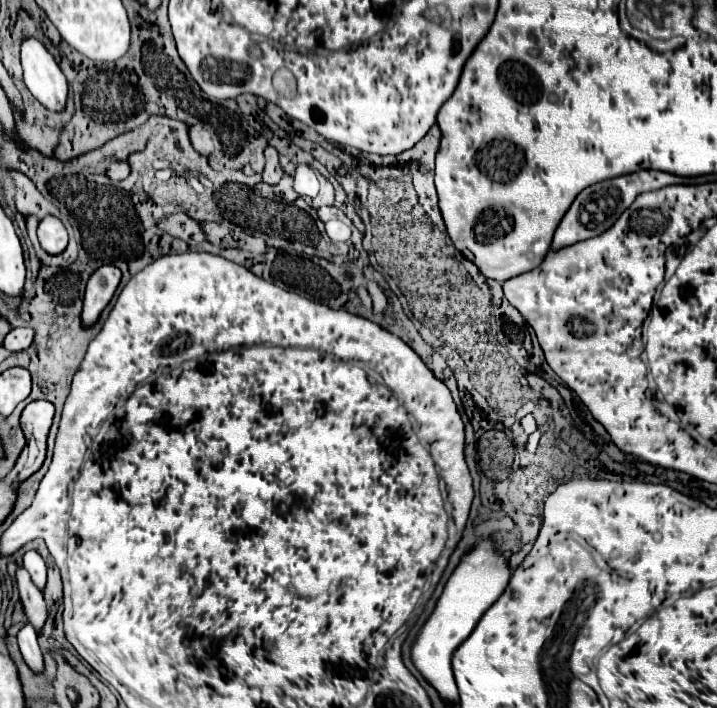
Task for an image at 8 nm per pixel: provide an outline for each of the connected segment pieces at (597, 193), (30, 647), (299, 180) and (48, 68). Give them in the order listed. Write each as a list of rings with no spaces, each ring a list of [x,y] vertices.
[[[639,170],[633,174],[603,180],[599,184],[585,188],[575,198],[575,202],[571,204],[567,214],[563,216],[563,220],[555,232],[551,250],[561,250],[565,246],[571,246],[571,244],[577,244],[577,242],[583,242],[583,240],[589,240],[589,238],[603,234],[607,228],[611,228],[615,224],[615,220],[621,216],[621,212],[633,204],[637,194],[649,192],[649,190],[659,190],[659,188],[669,186],[669,184],[701,184],[701,178],[677,178],[673,174],[659,172],[659,170]]]
[[[25,624],[21,628],[21,632],[17,634],[17,640],[19,640],[21,656],[23,656],[25,664],[29,666],[29,670],[33,674],[41,674],[45,670],[45,664],[43,664],[41,648],[37,644],[37,632],[35,632],[35,628],[31,624]]]
[[[301,164],[297,166],[297,172],[295,172],[295,182],[293,182],[293,190],[303,196],[303,198],[315,198],[317,192],[319,192],[319,180],[315,176],[315,172],[307,166],[307,164]]]
[[[25,38],[21,42],[21,66],[29,92],[45,108],[53,112],[63,110],[67,100],[67,78],[39,40]]]

